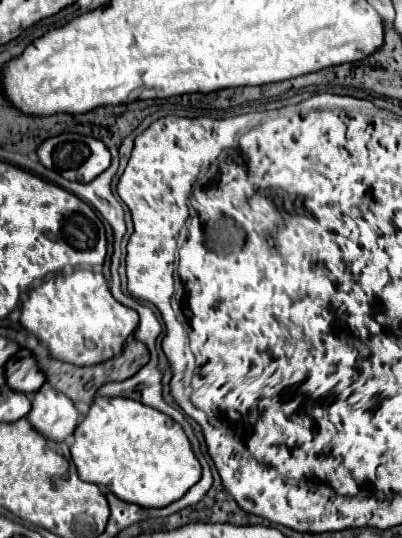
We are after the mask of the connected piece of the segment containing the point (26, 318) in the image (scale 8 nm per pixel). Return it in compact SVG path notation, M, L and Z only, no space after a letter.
M78 269L72 275L54 275L30 289L20 309L20 325L36 339L44 341L54 359L76 367L90 367L118 355L126 337L138 325L138 313L118 303L104 275L92 269Z

